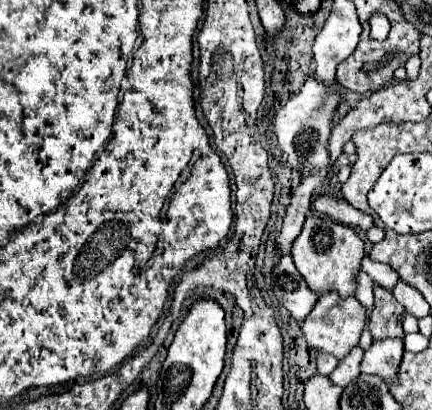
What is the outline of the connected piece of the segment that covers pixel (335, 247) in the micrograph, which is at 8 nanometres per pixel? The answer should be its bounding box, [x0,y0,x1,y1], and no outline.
[290,216,364,298]

